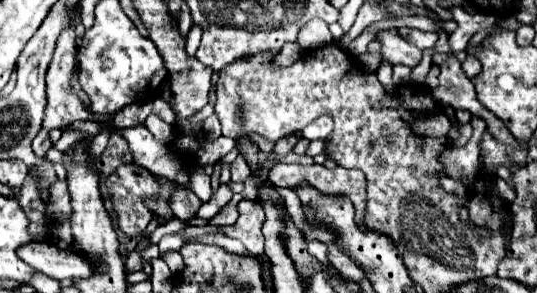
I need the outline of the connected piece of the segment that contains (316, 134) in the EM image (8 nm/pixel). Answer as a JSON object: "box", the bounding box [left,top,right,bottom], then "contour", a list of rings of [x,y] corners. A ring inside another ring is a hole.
{"box":[301,115,333,141],"contour":[[[321,115],[315,123],[311,123],[311,125],[301,133],[301,137],[309,139],[309,141],[313,141],[313,139],[323,139],[323,137],[329,135],[331,127],[333,127],[333,119],[329,119],[327,115]]]}

